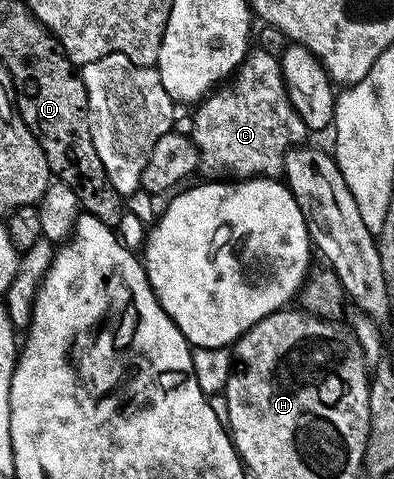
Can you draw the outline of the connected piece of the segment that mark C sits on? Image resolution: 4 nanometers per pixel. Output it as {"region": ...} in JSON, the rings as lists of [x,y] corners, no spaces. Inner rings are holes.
{"region":[[[254,47],[245,61],[233,73],[224,86],[209,93],[196,105],[193,116],[191,139],[197,147],[199,172],[202,177],[221,182],[226,178],[277,178],[282,175],[285,166],[285,154],[290,148],[300,145],[307,129],[304,119],[293,108],[285,89],[285,75],[281,73],[278,57]]]}

